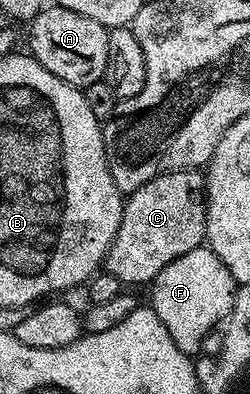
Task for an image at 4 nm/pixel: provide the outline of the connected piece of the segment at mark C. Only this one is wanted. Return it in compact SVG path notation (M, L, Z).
M184 168L159 174L128 193L123 200L119 230L105 255L104 271L115 274L125 286L149 286L167 262L175 262L175 258L202 247L207 226L205 177L204 171Z

